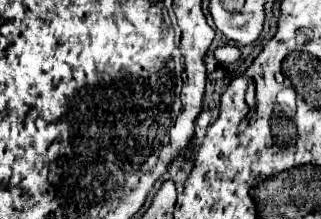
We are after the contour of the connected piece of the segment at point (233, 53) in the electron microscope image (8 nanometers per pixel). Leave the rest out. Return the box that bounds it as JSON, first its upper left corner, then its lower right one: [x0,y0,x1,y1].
[214,44,240,63]

